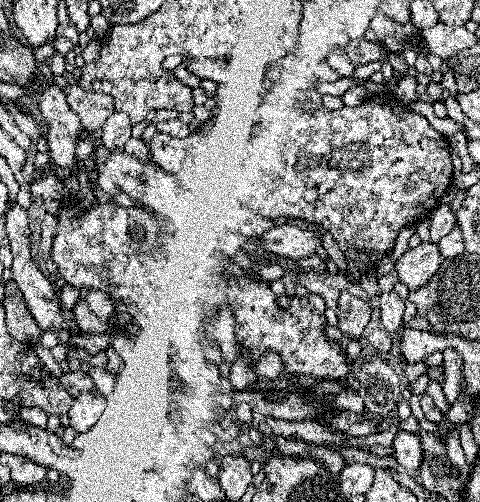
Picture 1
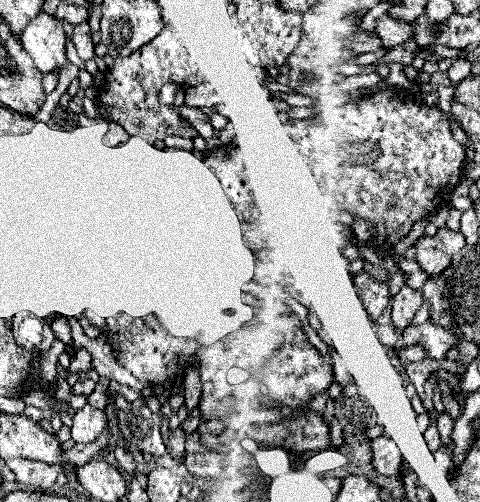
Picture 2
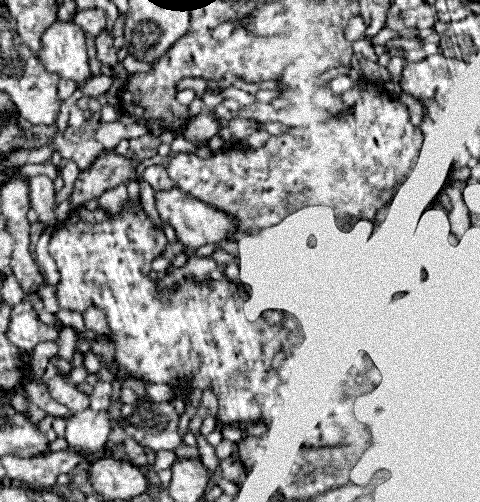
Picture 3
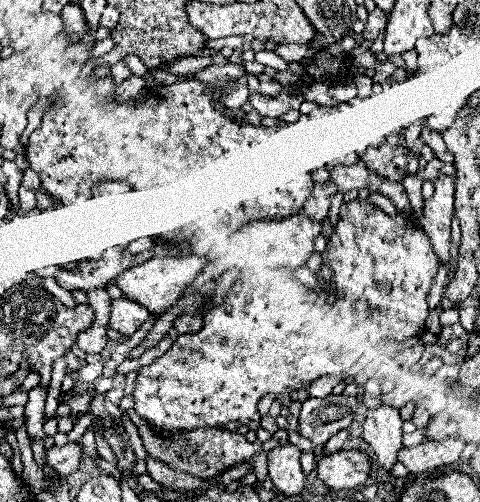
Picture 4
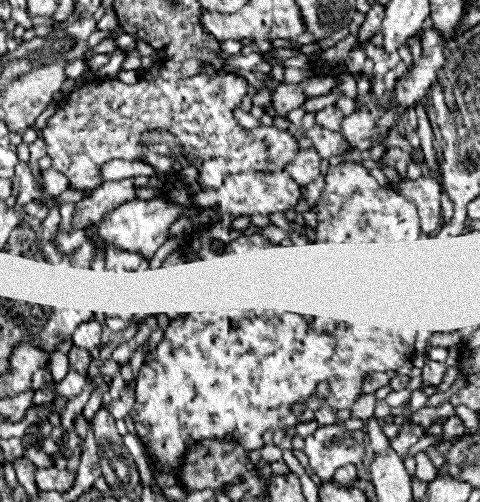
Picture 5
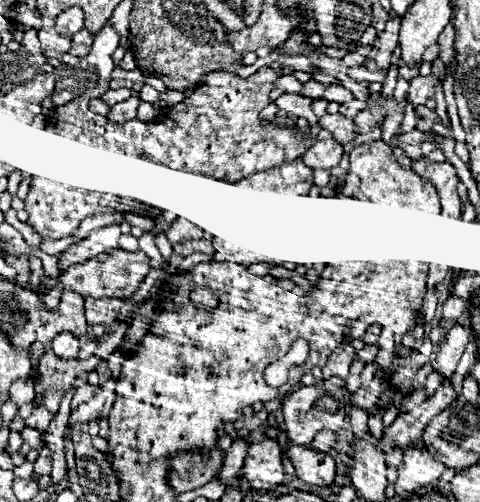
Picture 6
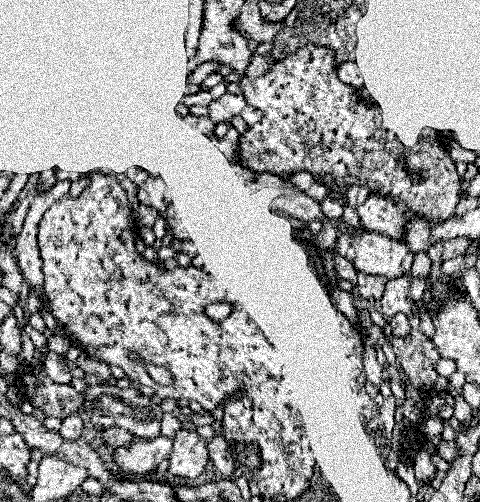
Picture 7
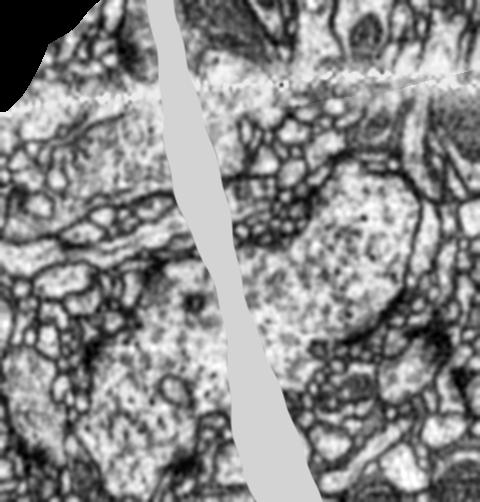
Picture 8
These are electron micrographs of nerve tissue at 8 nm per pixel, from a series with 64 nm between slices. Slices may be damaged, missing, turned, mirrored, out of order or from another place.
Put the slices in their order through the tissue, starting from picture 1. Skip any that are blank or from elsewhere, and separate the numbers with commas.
1, 2, 3, 4, 5, 6, 7, 8

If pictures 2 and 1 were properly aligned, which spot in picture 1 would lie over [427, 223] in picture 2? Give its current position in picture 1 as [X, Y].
[411, 231]

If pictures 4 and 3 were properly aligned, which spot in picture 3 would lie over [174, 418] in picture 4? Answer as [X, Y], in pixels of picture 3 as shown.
[325, 442]

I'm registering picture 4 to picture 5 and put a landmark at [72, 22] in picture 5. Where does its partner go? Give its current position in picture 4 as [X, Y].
[72, 44]

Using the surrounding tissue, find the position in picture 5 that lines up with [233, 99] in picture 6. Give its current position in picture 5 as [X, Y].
[215, 89]

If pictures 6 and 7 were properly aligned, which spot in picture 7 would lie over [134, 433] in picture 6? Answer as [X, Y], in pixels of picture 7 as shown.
[296, 421]

